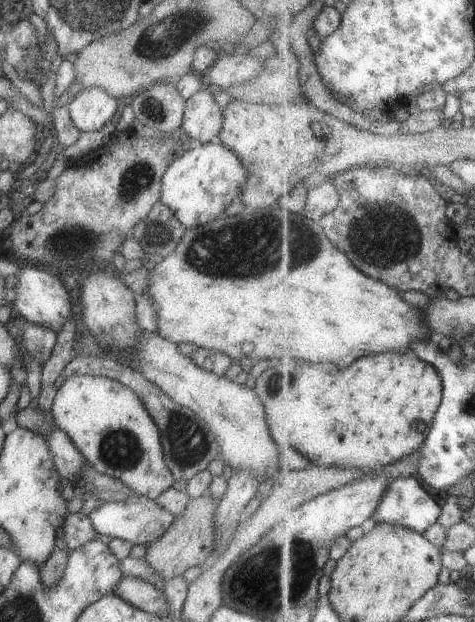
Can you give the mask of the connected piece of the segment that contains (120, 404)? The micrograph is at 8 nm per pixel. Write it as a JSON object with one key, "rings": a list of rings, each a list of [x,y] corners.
{"rings":[[[72,375],[56,392],[51,411],[57,428],[66,432],[77,451],[100,474],[116,478],[136,495],[154,500],[174,484],[174,476],[166,465],[156,422],[150,417],[142,400],[123,383],[120,384],[106,376]]]}

